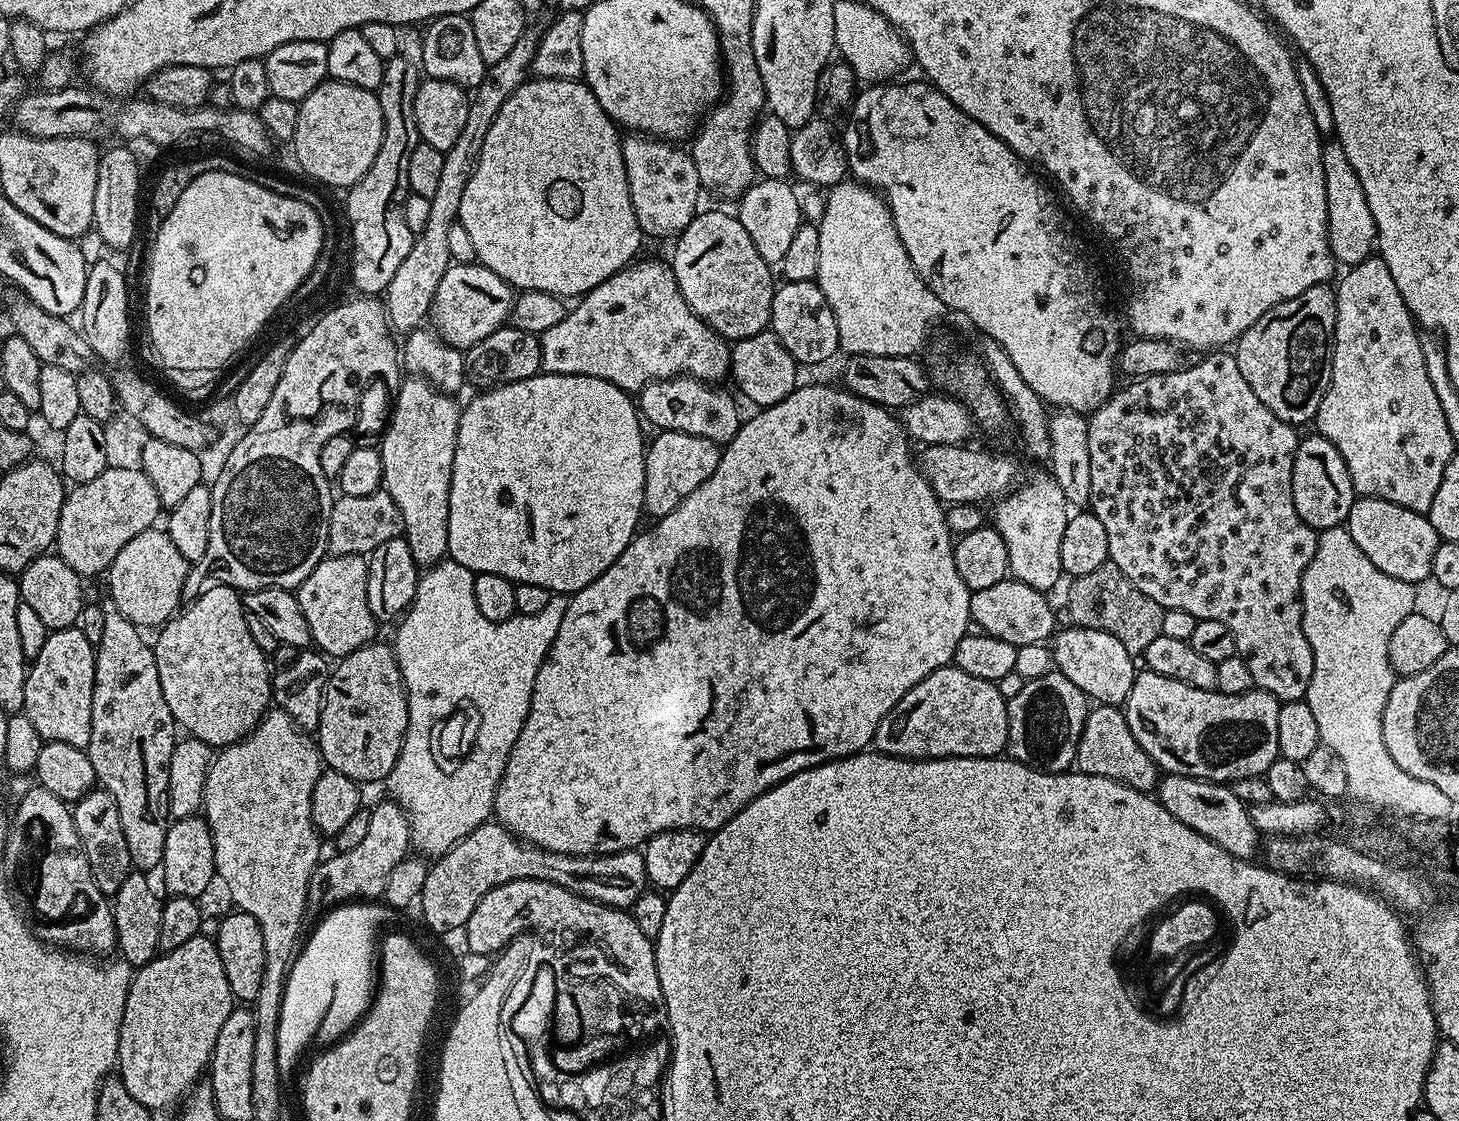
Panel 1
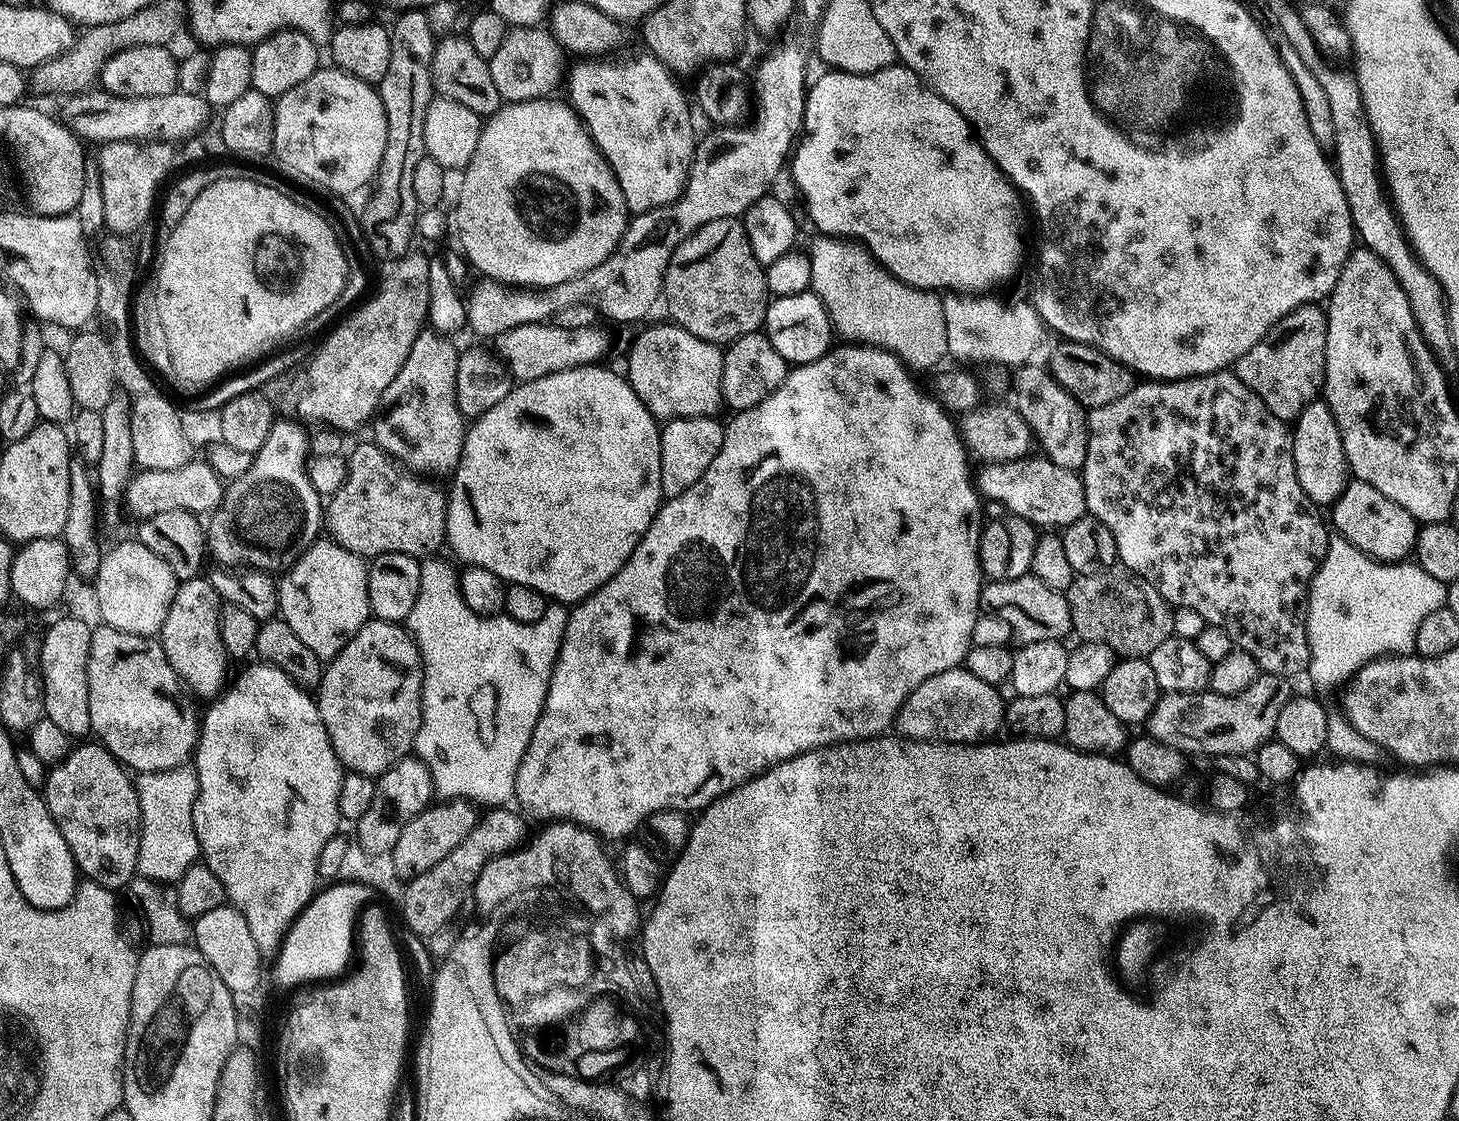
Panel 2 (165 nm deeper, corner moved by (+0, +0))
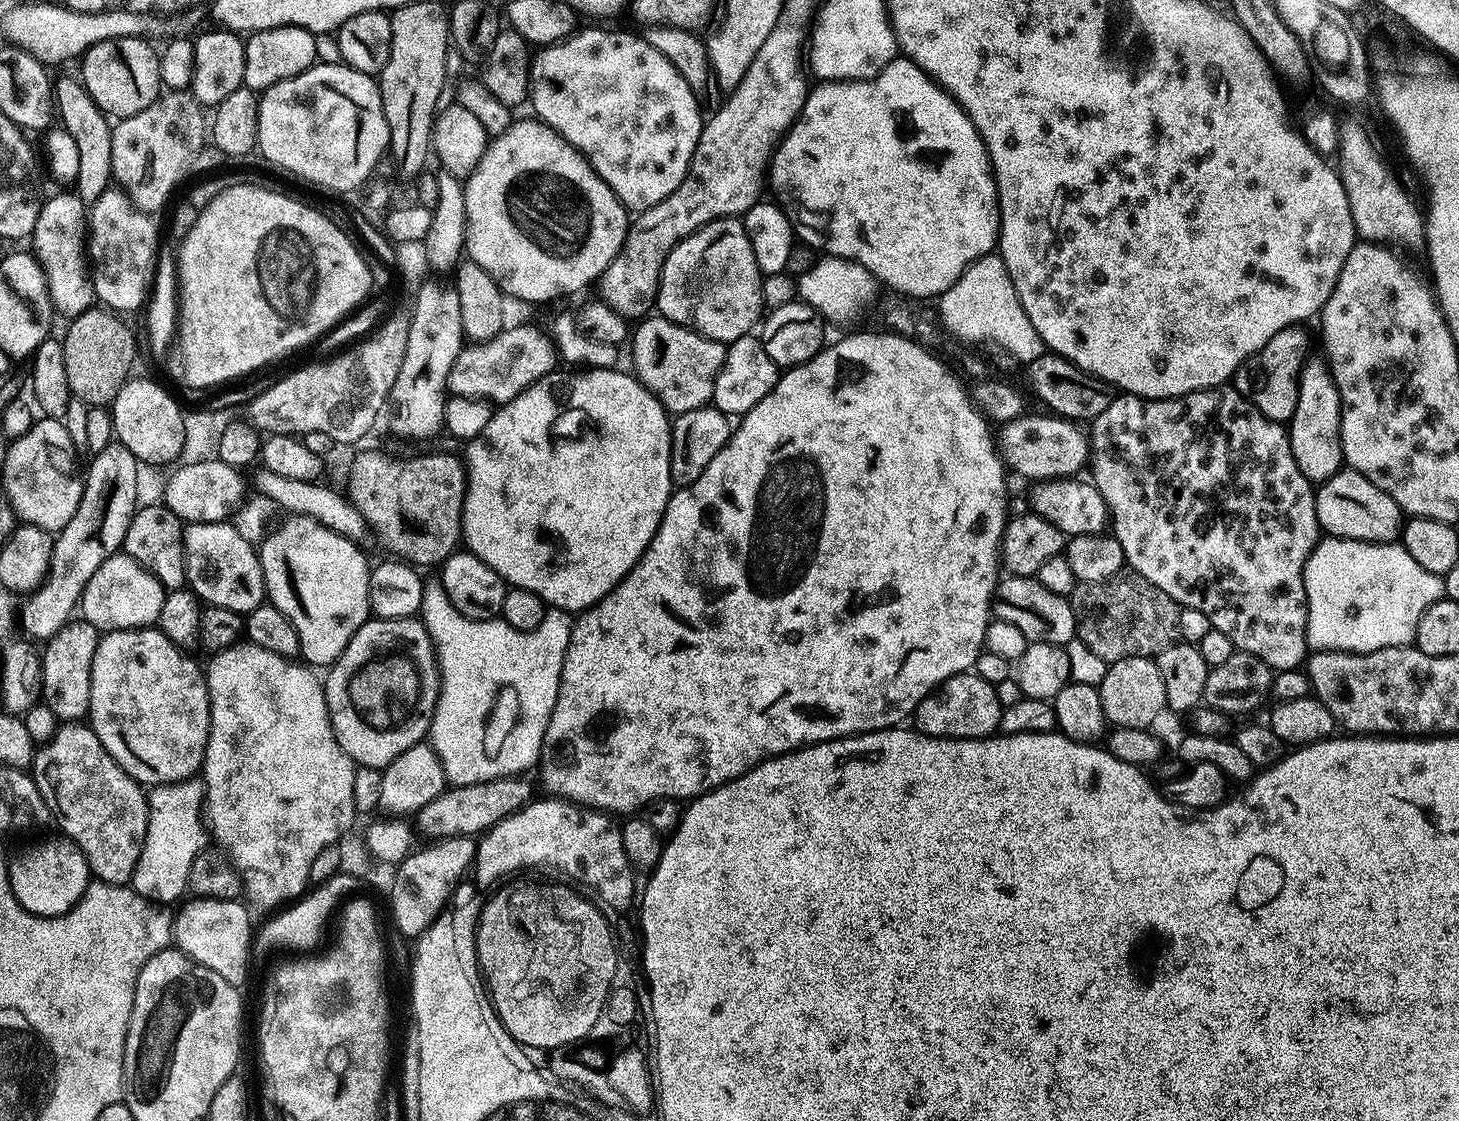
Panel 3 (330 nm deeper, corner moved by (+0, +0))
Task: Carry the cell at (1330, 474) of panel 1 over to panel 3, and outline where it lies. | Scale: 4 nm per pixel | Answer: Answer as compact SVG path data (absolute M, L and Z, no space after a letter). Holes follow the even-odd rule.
M1327 359L1304 361L1304 369L1300 371L1298 406L1290 421L1290 439L1294 462L1298 462L1298 470L1302 470L1307 480L1323 482L1340 471L1344 458L1340 445L1340 395Z

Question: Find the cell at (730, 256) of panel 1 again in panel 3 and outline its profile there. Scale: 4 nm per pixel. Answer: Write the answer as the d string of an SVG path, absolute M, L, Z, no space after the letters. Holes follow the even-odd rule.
M723 218L703 225L673 246L661 266L654 308L675 324L727 346L761 323L765 311L763 285L743 219Z

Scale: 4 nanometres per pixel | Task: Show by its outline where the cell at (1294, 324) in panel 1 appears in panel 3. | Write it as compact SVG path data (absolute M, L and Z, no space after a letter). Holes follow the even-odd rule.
M1300 326L1283 328L1262 346L1262 350L1254 357L1256 368L1245 366L1237 370L1234 377L1234 386L1242 395L1247 396L1248 401L1262 413L1267 420L1273 420L1279 424L1291 421L1294 410L1298 406L1298 390L1300 389L1300 371L1304 369L1304 361L1307 359L1308 338L1304 334L1305 329Z

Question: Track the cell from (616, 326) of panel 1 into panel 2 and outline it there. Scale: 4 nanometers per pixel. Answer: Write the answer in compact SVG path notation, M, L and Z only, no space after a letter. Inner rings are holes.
M554 322L519 325L495 337L494 346L517 381L537 380L546 374L554 374L571 368L582 368L586 364L596 364L608 352L608 336L599 326L588 328L560 328Z

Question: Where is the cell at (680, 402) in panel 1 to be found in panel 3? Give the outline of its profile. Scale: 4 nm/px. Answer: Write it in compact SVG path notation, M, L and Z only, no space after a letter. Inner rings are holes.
M659 314L649 315L636 325L630 336L636 379L659 398L669 413L705 407L712 399L716 376L724 364L725 345Z

